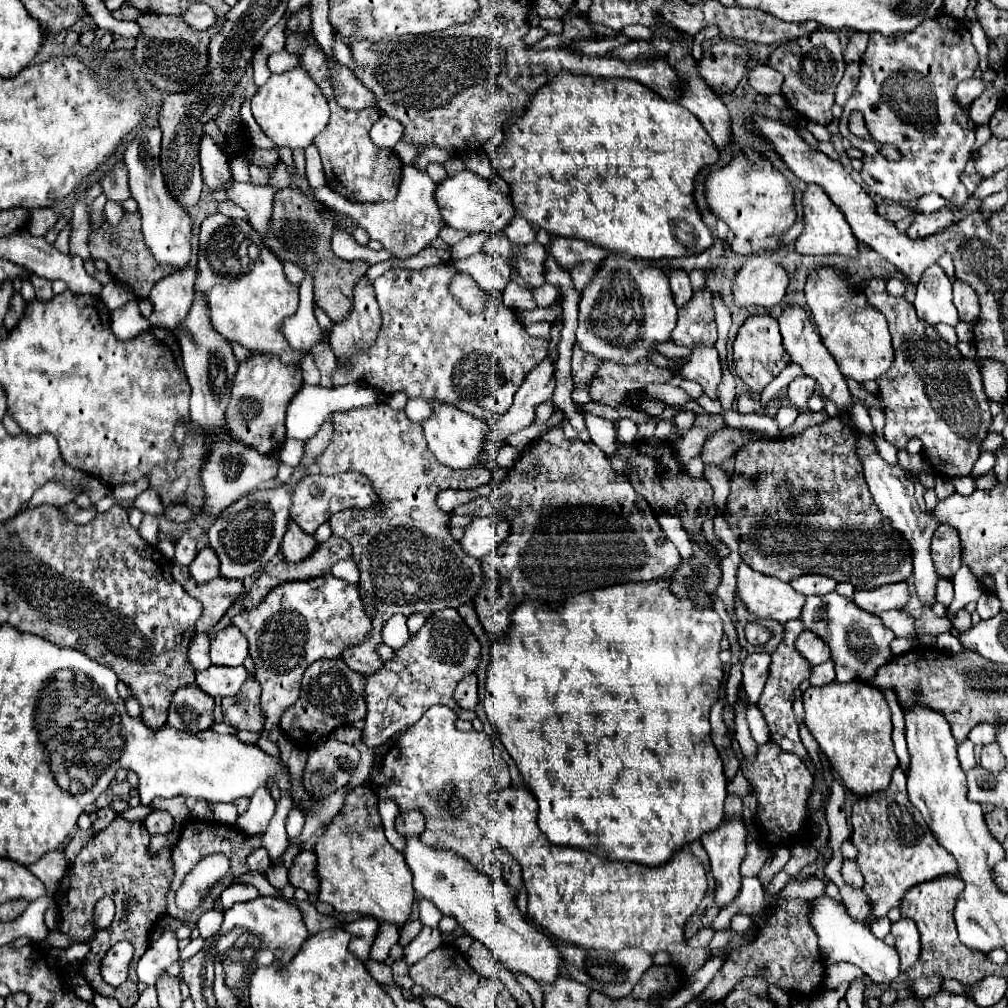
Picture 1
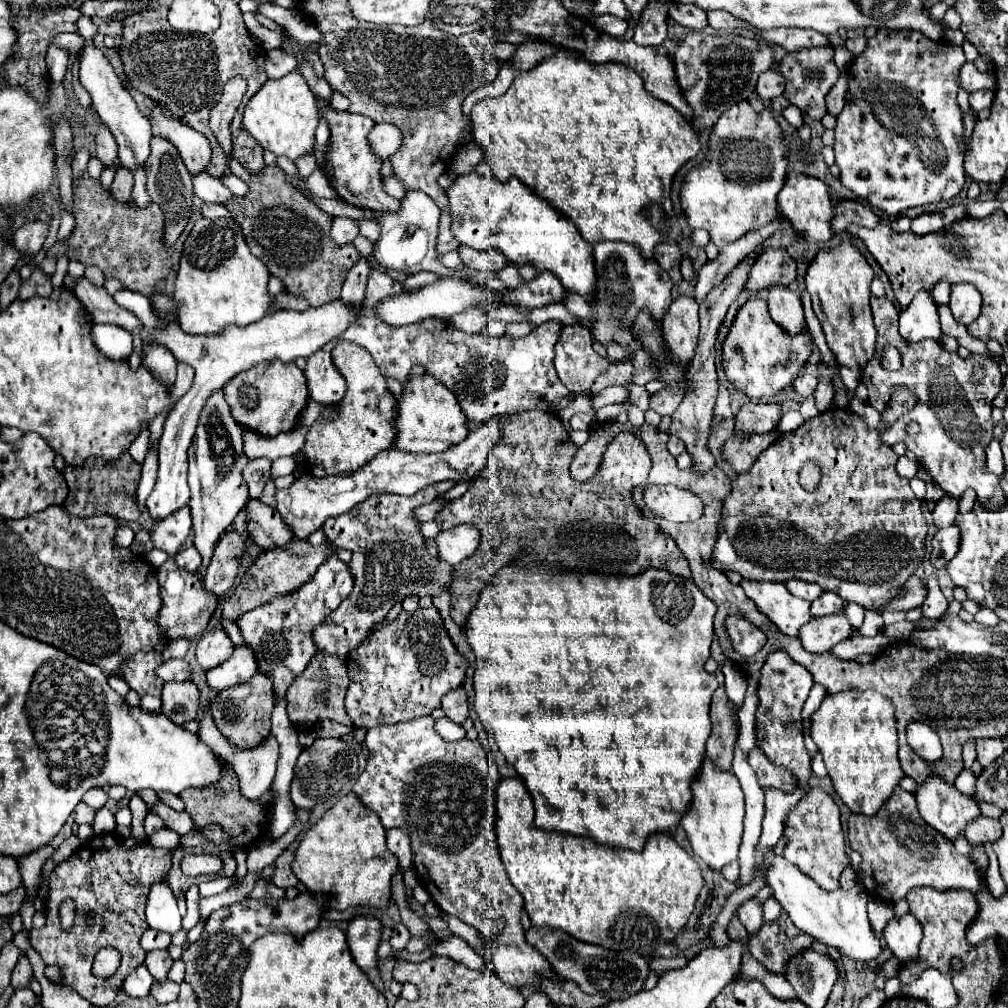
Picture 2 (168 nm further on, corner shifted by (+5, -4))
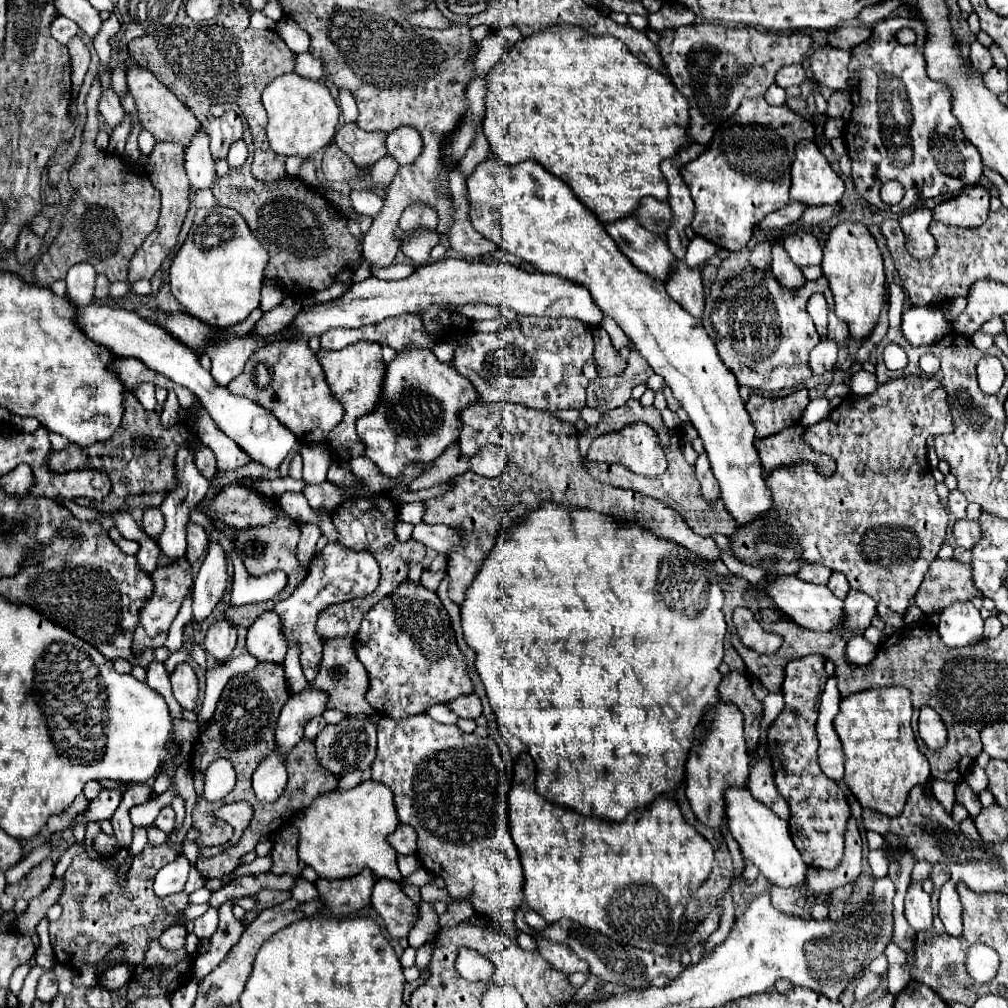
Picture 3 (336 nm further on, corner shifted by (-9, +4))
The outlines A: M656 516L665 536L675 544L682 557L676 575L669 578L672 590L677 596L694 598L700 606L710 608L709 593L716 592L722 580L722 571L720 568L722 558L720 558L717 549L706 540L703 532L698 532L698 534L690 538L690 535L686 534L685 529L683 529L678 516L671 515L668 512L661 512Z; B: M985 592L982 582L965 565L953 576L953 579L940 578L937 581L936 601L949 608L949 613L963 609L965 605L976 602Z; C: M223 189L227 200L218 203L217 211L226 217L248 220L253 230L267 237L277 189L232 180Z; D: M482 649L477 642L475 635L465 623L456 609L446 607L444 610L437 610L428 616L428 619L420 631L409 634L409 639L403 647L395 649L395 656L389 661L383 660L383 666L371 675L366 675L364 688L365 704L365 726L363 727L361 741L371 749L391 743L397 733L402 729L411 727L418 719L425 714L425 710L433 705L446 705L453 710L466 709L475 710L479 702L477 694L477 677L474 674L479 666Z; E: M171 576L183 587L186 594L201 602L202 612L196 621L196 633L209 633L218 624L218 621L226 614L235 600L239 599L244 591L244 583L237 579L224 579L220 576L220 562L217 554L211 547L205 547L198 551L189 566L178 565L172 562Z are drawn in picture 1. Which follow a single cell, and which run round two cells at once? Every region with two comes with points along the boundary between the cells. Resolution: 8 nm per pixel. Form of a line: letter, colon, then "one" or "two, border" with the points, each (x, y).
A: two, border (692, 538), (693, 553), (682, 559)
B: two, border (952, 580), (953, 594), (949, 608)
C: two, border (227, 200), (231, 200), (240, 206), (245, 211), (248, 219)
D: two, border (473, 674), (466, 675), (453, 689), (452, 699), (458, 708)
E: two, border (188, 566), (188, 572), (198, 582), (205, 582), (219, 576)

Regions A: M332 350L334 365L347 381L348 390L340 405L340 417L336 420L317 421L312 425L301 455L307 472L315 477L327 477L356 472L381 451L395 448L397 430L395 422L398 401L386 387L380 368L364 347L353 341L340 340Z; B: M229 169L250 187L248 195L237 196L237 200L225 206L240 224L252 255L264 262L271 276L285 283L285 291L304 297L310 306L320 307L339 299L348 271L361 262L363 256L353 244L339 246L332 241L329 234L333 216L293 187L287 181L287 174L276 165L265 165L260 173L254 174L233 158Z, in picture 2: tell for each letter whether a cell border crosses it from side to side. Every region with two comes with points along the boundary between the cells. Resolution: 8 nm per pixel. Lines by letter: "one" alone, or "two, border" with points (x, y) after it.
A: one
B: one

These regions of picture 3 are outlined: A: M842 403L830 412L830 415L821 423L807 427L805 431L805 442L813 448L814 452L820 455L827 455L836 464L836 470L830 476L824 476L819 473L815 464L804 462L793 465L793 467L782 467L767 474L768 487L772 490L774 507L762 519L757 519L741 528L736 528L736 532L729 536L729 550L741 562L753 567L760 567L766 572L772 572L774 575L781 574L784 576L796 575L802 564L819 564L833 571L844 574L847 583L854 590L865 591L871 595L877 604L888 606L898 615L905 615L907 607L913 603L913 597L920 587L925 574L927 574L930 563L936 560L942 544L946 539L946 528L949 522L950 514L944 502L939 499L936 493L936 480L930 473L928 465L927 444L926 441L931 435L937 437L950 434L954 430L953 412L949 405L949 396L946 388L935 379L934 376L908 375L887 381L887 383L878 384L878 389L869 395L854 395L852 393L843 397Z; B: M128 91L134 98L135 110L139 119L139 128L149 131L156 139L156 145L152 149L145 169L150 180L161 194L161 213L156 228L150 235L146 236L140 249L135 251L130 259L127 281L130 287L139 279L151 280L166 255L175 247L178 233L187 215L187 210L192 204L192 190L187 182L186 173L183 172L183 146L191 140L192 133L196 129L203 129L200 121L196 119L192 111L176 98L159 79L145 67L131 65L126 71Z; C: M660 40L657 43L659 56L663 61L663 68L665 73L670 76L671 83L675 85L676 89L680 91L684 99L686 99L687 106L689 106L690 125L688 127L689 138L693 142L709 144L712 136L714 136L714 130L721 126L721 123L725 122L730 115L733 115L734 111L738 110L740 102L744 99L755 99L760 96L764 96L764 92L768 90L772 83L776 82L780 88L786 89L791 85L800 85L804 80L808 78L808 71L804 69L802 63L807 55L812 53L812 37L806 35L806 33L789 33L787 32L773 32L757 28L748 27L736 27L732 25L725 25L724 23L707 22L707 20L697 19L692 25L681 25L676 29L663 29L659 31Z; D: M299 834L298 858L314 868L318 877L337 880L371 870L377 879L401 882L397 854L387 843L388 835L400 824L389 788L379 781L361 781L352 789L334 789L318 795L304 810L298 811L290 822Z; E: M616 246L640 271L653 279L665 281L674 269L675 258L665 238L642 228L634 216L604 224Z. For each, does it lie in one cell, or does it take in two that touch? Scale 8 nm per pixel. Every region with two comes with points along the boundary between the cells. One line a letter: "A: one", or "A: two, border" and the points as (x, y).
A: one
B: two, border (157, 142), (160, 140), (170, 140), (183, 145)
C: two, border (801, 64), (784, 65), (774, 76), (775, 81)
D: one
E: one

